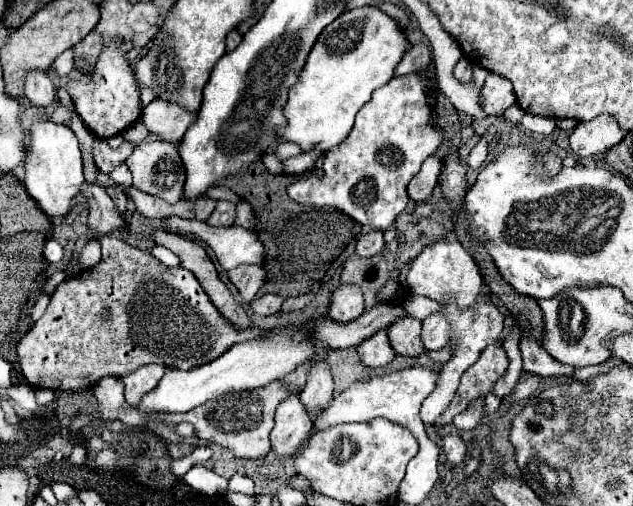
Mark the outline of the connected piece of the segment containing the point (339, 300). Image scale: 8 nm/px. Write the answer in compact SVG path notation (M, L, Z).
M341 284L333 290L327 316L337 322L349 322L363 312L363 292L359 284Z

